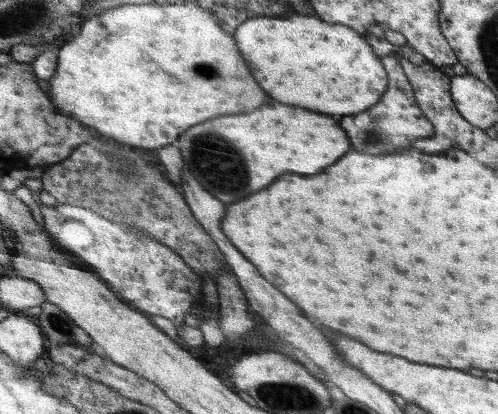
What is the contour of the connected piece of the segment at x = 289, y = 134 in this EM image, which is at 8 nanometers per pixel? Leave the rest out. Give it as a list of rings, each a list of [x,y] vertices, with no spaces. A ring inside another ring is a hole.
[[[274,104],[248,114],[212,118],[212,122],[194,126],[180,138],[180,148],[184,168],[206,192],[230,204],[270,186],[286,172],[322,172],[322,168],[334,164],[350,150],[350,142],[336,118],[296,106]]]

